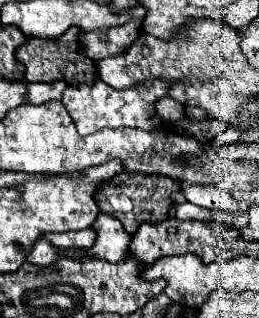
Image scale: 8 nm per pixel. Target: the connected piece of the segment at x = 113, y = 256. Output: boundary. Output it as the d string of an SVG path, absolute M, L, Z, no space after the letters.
M99 213L97 219L93 221L91 229L97 233L95 245L89 249L63 251L65 257L71 257L71 259L95 257L95 259L107 259L111 263L129 259L131 235L123 229L119 219L113 219L113 215L107 215L107 213Z

